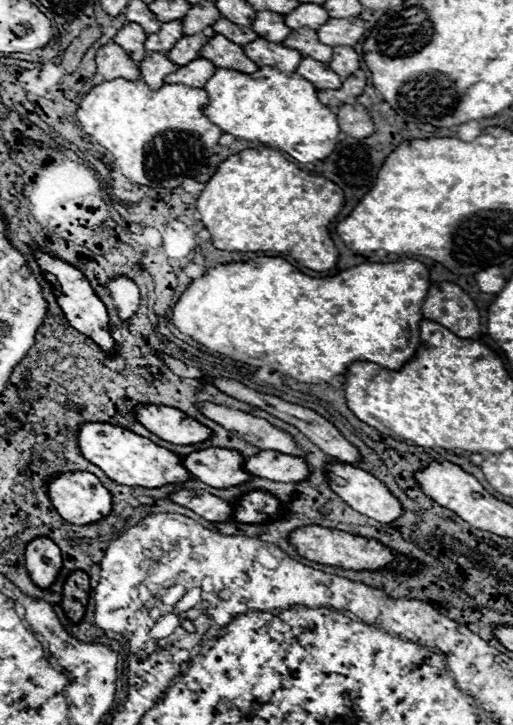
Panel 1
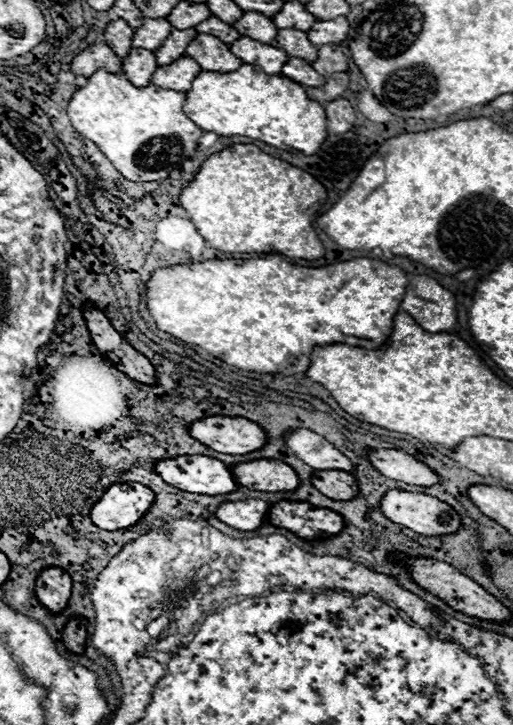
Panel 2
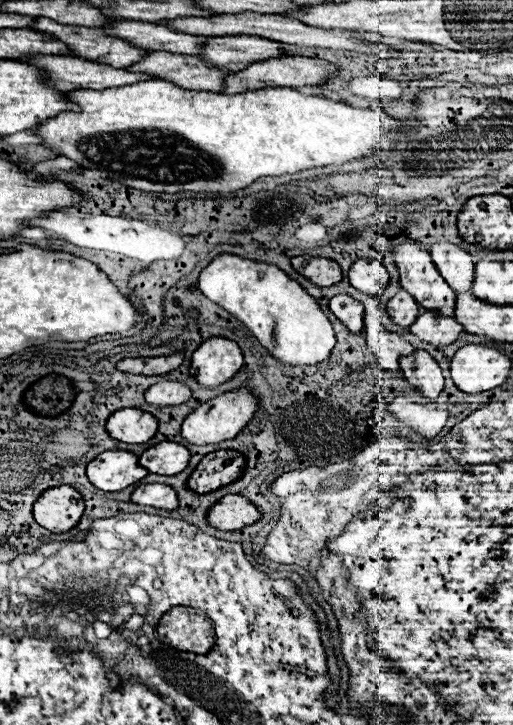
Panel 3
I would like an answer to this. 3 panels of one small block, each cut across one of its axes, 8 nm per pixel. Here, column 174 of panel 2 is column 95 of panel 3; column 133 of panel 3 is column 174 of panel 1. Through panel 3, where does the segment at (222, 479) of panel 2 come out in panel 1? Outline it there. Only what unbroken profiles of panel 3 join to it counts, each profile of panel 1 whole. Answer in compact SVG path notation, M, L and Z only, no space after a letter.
M88 422L82 424L80 436L78 436L80 450L86 460L96 464L100 470L104 470L106 476L110 476L118 484L126 486L142 486L142 488L162 488L166 484L180 484L192 480L190 472L182 468L182 456L174 454L162 446L156 446L148 438L142 438L126 428L110 426L102 422Z

